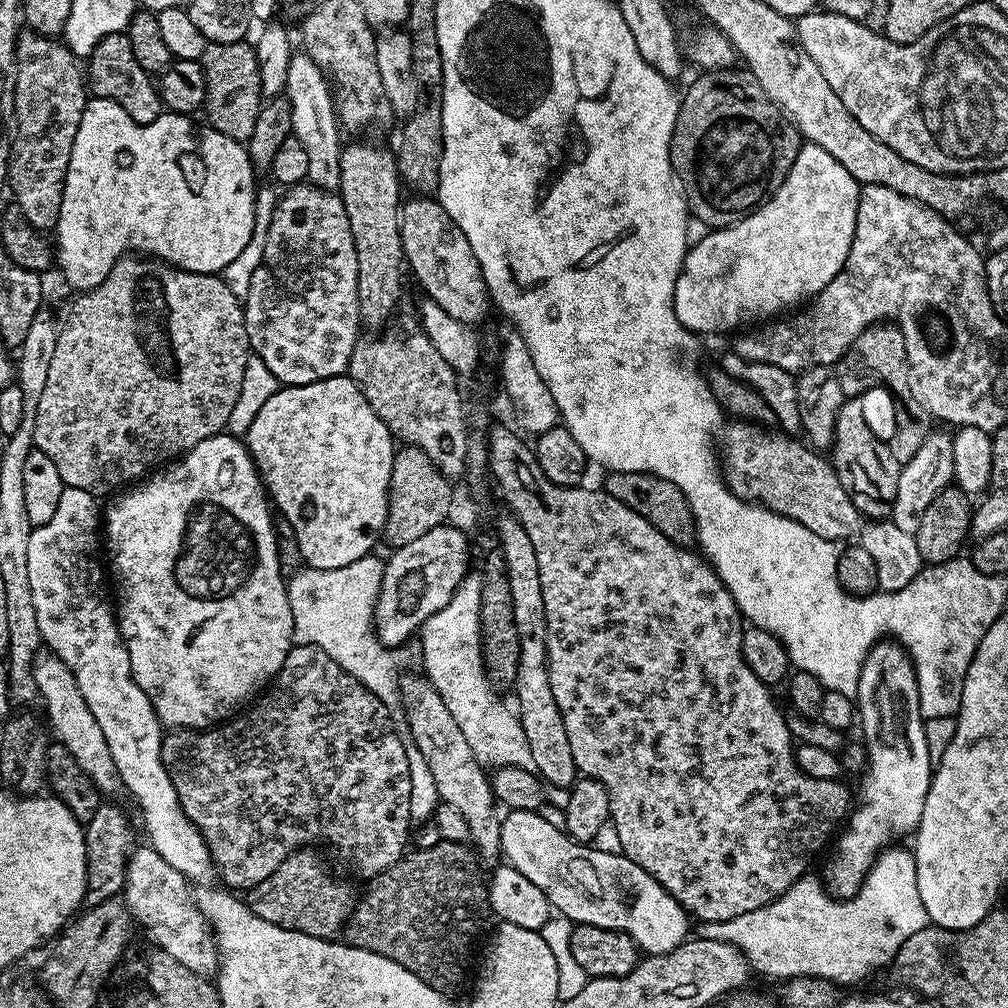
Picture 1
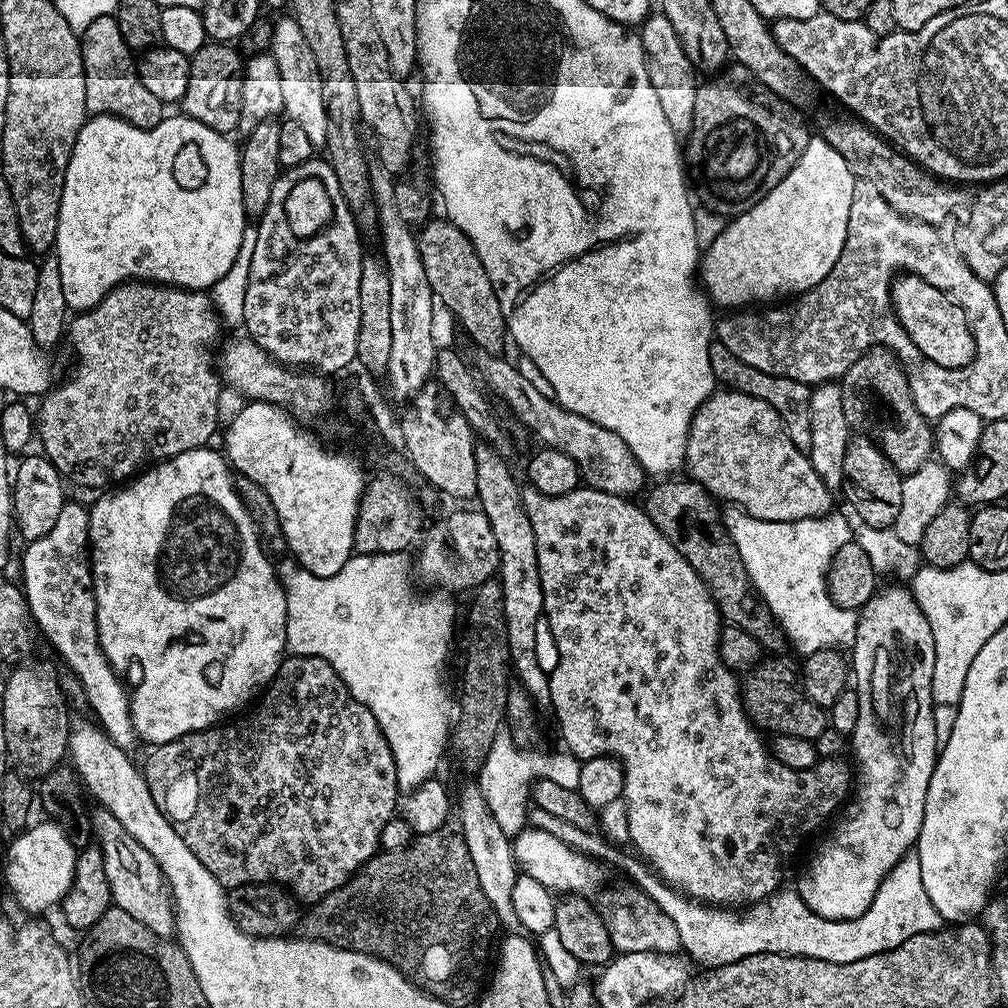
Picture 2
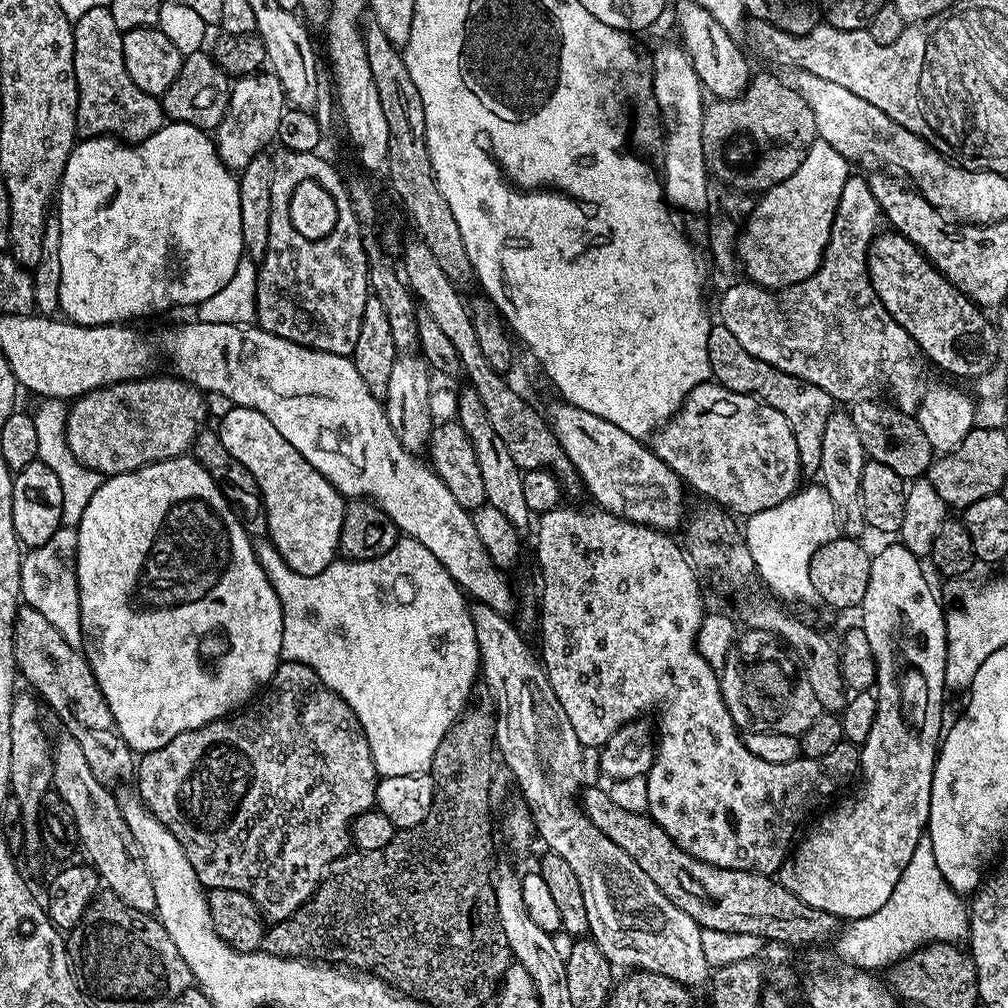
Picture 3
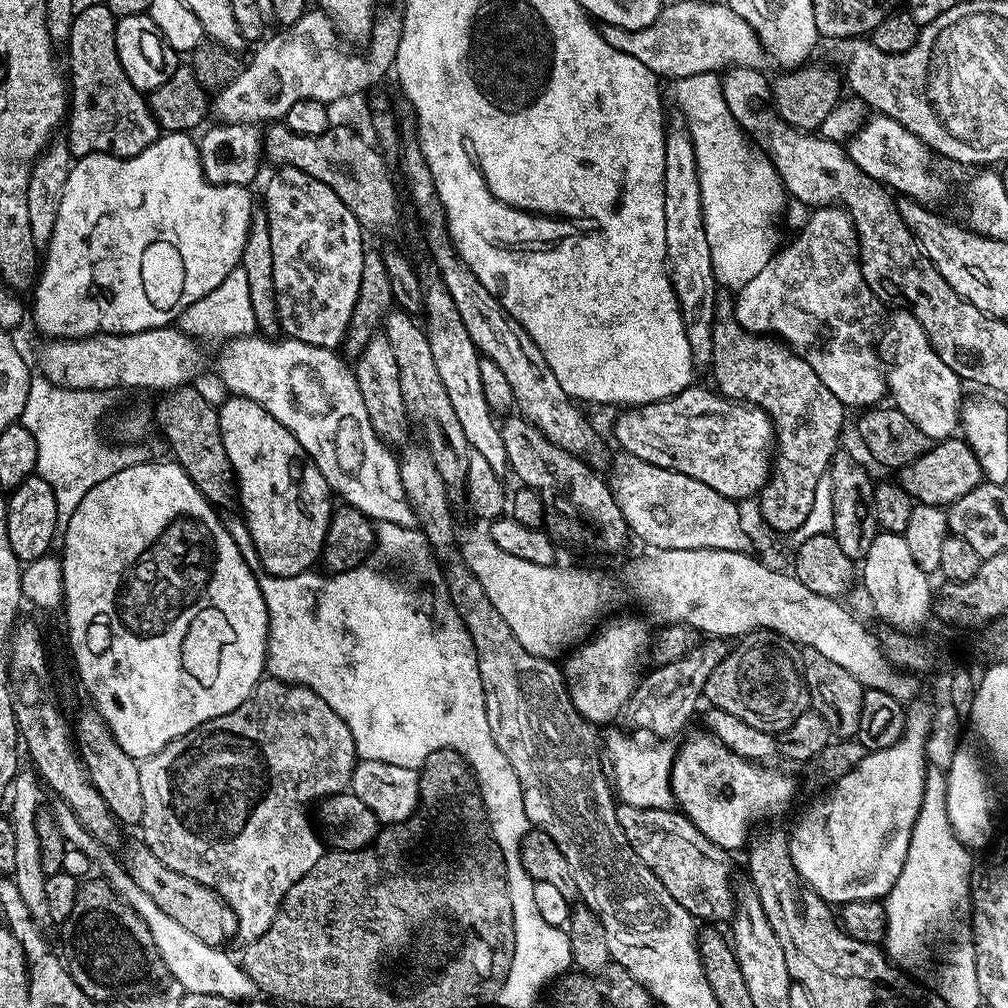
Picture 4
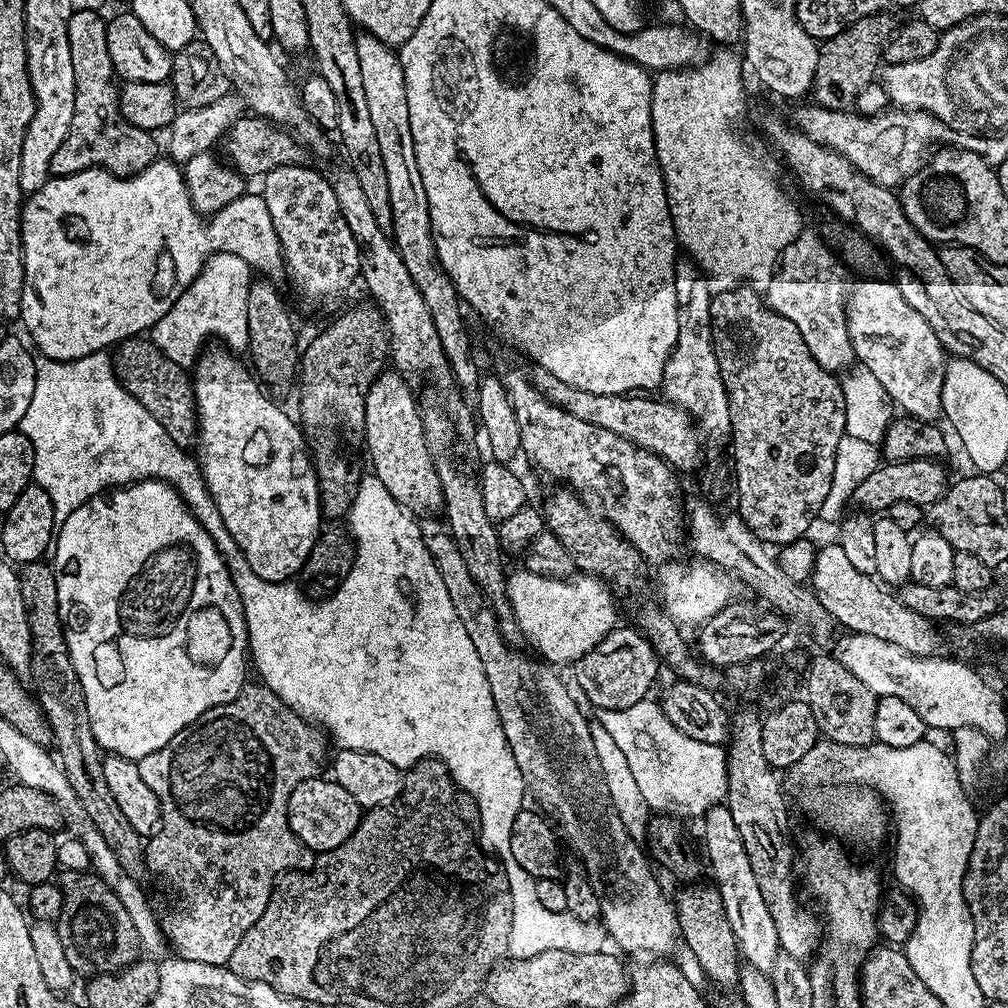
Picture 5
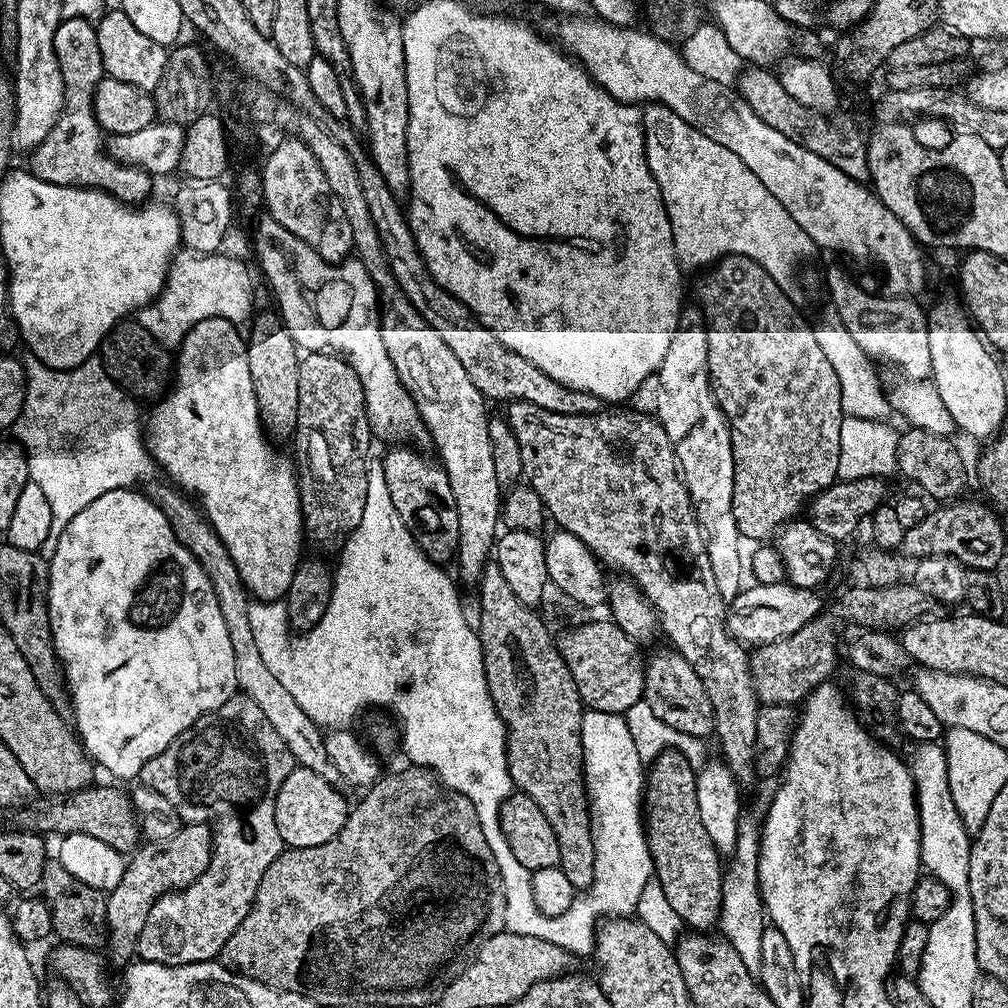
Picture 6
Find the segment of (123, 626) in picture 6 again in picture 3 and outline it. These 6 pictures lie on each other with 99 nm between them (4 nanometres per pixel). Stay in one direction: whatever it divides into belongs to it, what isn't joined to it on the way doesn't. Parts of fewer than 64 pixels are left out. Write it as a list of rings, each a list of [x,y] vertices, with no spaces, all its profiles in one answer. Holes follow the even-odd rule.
[[[192,455],[159,460],[133,472],[101,479],[98,490],[94,490],[94,494],[86,502],[86,510],[82,510],[82,518],[75,529],[78,602],[84,635],[82,651],[91,664],[94,678],[110,706],[110,714],[114,714],[120,737],[133,753],[153,752],[166,746],[166,742],[186,730],[201,728],[212,720],[227,717],[233,710],[251,701],[257,695],[258,689],[271,680],[282,662],[280,651],[285,619],[280,599],[270,578],[266,578],[266,570],[262,570],[254,554],[252,537],[228,505],[228,499],[216,487],[214,478],[210,478],[210,474]]]

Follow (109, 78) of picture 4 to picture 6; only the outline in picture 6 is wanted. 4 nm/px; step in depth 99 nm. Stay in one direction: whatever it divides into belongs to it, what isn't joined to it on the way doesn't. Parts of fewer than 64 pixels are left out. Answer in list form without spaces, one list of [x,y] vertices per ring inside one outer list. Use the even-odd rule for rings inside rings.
[[[83,16],[64,18],[54,36],[54,54],[62,70],[65,83],[64,108],[46,138],[30,153],[30,171],[42,182],[71,188],[96,188],[109,192],[129,206],[140,206],[149,199],[154,178],[145,168],[121,164],[106,154],[106,133],[94,114],[94,90],[106,73],[102,50],[98,50],[96,24]]]

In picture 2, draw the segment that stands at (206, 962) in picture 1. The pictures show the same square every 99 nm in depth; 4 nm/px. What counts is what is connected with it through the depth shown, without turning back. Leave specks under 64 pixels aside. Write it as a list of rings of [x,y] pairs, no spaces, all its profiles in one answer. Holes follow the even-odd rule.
[[[96,806],[90,815],[92,835],[102,850],[102,862],[106,864],[106,882],[110,882],[113,905],[126,910],[130,918],[142,922],[146,930],[154,930],[154,934],[165,938],[171,937],[176,930],[176,913],[172,893],[168,891],[168,883],[158,862],[154,862],[150,850],[146,850],[146,846],[142,846],[142,842],[138,842],[138,838],[134,838],[134,834],[130,834],[130,830],[110,814],[110,810]]]

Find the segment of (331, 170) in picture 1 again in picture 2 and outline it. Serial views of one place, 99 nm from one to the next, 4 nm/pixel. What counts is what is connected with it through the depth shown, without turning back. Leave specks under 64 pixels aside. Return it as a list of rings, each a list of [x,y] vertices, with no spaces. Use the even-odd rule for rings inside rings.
[[[285,18],[275,21],[270,51],[278,62],[278,72],[282,74],[283,115],[302,126],[313,149],[323,149],[326,142],[326,106],[322,102],[322,78],[318,74],[318,65],[314,63],[314,54],[310,54],[310,46],[306,46],[306,37],[302,30],[298,30],[296,20]]]

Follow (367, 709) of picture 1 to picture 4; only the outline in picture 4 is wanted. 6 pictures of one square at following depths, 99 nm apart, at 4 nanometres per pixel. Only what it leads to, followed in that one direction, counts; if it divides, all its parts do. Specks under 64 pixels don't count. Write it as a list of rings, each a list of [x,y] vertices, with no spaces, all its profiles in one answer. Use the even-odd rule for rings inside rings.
[[[261,678],[254,686],[250,698],[242,702],[242,706],[182,734],[174,742],[158,750],[158,754],[148,757],[140,764],[144,807],[139,822],[139,827],[144,828],[142,842],[162,862],[166,862],[170,870],[178,870],[186,874],[186,878],[194,878],[194,882],[202,882],[202,886],[217,892],[236,915],[236,936],[239,939],[244,939],[244,942],[257,940],[262,938],[262,934],[266,934],[266,930],[270,930],[270,922],[274,922],[278,914],[284,893],[290,890],[294,882],[310,874],[310,870],[314,870],[314,862],[318,862],[318,858],[325,854],[325,841],[318,835],[314,824],[312,829],[312,824],[308,821],[308,803],[343,793],[352,783],[352,771],[357,762],[356,743],[354,734],[350,734],[350,726],[346,726],[346,722],[342,722],[342,718],[338,718],[338,714],[334,714],[334,710],[330,710],[330,706],[326,706],[326,702],[318,698],[318,694],[314,694],[314,690],[303,688],[300,684],[288,684],[284,680]]]

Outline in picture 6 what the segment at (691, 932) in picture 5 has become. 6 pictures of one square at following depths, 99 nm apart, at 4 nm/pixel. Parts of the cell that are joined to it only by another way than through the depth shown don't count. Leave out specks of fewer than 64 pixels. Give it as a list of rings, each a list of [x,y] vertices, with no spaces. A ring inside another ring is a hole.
[[[667,748],[662,754],[658,754],[655,760],[651,761],[650,767],[646,772],[643,791],[643,823],[644,830],[647,832],[648,846],[650,854],[653,858],[653,866],[655,868],[654,880],[660,883],[660,892],[664,895],[664,900],[668,903],[668,908],[681,920],[684,924],[689,924],[689,929],[697,932],[707,933],[709,930],[717,927],[720,919],[720,907],[722,904],[723,878],[725,869],[720,866],[722,853],[716,849],[714,842],[710,842],[710,834],[706,834],[706,826],[702,826],[702,814],[698,814],[698,790],[696,789],[697,769],[690,763],[683,754],[677,752],[674,748]]]

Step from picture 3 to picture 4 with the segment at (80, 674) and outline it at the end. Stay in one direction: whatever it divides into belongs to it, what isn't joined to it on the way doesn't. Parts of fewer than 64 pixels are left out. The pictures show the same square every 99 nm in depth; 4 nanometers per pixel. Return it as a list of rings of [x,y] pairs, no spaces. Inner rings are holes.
[[[87,706],[80,712],[80,736],[78,732],[78,753],[84,764],[84,771],[88,773],[89,780],[102,794],[106,806],[121,825],[139,825],[142,818],[142,778],[140,777],[140,764],[122,746],[118,746],[112,737],[112,731],[106,726],[95,707]]]

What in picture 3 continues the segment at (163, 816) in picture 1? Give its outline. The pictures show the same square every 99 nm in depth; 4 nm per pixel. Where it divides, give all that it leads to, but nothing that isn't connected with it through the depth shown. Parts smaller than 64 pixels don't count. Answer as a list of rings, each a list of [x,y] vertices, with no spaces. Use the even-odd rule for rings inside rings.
[[[61,526],[42,546],[31,549],[20,561],[20,595],[27,607],[38,610],[70,646],[80,648],[84,642],[82,614],[78,602],[76,577],[76,529]]]

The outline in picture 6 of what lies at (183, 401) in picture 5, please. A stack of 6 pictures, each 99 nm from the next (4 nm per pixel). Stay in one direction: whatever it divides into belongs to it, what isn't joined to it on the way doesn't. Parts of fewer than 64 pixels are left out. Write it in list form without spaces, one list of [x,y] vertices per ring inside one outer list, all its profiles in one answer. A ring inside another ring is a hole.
[[[125,318],[113,326],[108,337],[100,343],[98,356],[110,379],[129,396],[141,401],[152,402],[163,396],[174,376],[173,353],[163,344],[157,344],[150,330],[141,326],[136,318]]]

